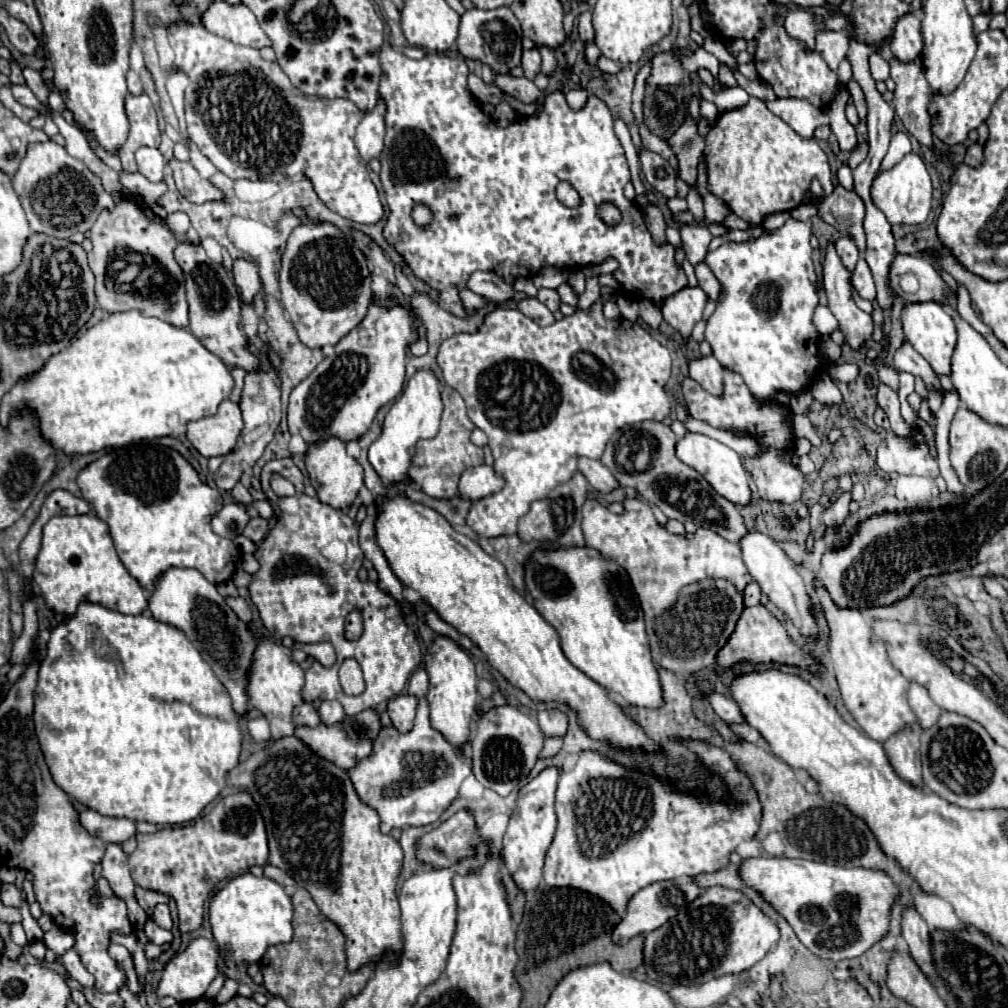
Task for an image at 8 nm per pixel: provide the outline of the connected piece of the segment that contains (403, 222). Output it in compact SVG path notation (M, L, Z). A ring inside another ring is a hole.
M389 44L383 46L381 50L381 70L383 70L383 76L381 76L381 84L379 84L379 98L385 102L387 110L385 110L385 128L387 128L387 134L385 134L385 148L381 152L381 172L379 172L379 180L381 180L381 188L385 192L385 200L387 200L387 206L389 206L389 216L385 220L385 226L383 226L383 236L385 240L403 256L405 264L411 268L411 272L415 274L415 278L427 282L433 290L439 292L439 306L451 314L455 314L457 318L467 318L469 312L465 310L463 302L461 302L461 296L459 292L463 288L467 288L467 280L471 278L473 272L477 270L483 270L483 272L495 272L501 280L505 280L507 284L513 284L517 278L533 278L541 268L545 266L555 266L555 268L575 268L575 266L591 266L591 264L599 264L603 262L605 258L615 258L619 262L619 268L615 272L615 278L617 282L621 282L621 286L625 286L625 292L631 292L629 296L637 298L637 300L649 300L653 302L657 308L661 308L663 300L677 294L679 290L683 290L689 282L687 282L687 276L683 272L683 268L675 262L675 248L671 244L655 244L645 222L643 222L643 212L631 202L625 198L623 194L623 186L631 180L631 174L629 174L629 166L627 166L627 158L625 158L625 150L617 138L617 134L613 132L613 116L609 112L609 108L595 96L589 96L587 104L583 110L579 112L573 112L567 102L565 102L565 96L563 92L553 92L549 94L547 102L545 102L545 110L541 110L539 116L527 116L527 118L521 118L521 122L513 122L511 126L507 128L499 128L479 106L479 102L475 102L473 94L469 92L467 88L467 76L469 76L469 70L465 66L465 60L461 58L449 58L445 54L437 54L437 52L431 52L431 54L425 54L421 60L411 60L407 58L405 54L401 52L395 52ZM561 180L567 180L567 182L577 182L577 192L583 200L583 204L579 208L567 208L563 206L557 196L555 196L555 186L561 182ZM417 202L425 204L433 214L435 218L427 224L427 228L421 228L421 226L415 226L413 218L411 218L411 212L413 208L417 206ZM597 202L613 202L621 214L623 214L623 222L615 228L607 228L605 222L601 222L595 214L595 208L597 208Z

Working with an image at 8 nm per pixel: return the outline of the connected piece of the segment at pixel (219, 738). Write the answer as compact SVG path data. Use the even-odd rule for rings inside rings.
M83 601L79 604L75 614L67 616L51 632L47 642L47 652L51 652L51 648L55 648L55 656L45 656L39 666L33 722L35 722L35 734L39 740L41 752L45 756L45 762L51 770L55 784L59 788L63 788L63 792L67 792L69 798L77 800L83 806L89 806L91 810L95 810L103 816L129 818L133 822L145 820L145 822L159 824L159 826L185 824L185 822L195 820L203 812L203 808L219 796L219 792L225 786L227 772L231 768L235 768L239 762L241 726L231 708L231 698L227 696L227 690L223 688L223 684L219 684L219 680L211 672L211 668L207 668L207 662L199 656L199 652L187 640L187 636L183 636L183 632L179 632L177 628L173 628L169 624L157 622L151 616L143 616L143 614L125 616L121 612L113 612L113 610L97 606L95 603ZM155 696L185 696L185 698L181 698L183 702L167 702L167 700L159 700Z

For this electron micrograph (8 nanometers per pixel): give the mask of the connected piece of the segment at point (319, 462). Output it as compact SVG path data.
M331 438L331 440L325 440L323 444L311 444L305 456L305 464L307 464L311 486L315 488L319 502L335 510L347 510L353 504L353 500L357 498L363 486L363 468L355 458L347 456L345 444L341 440Z

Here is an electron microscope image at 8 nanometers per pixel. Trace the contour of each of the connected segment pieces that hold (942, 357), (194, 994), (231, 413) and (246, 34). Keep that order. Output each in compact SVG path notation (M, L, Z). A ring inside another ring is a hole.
M937 302L907 304L903 310L903 332L907 342L931 364L935 374L951 374L951 356L957 344L957 328L943 306Z
M195 938L189 948L183 954L177 954L163 970L163 978L157 988L157 996L173 996L177 1002L195 1002L199 996L207 990L207 986L213 982L217 976L217 962L219 962L219 952L215 942L207 938Z
M223 400L215 416L207 416L187 424L187 440L201 456L213 458L231 452L241 430L241 408L231 400Z
M211 2L211 8L203 14L203 26L209 32L241 46L271 46L269 36L263 32L255 14L245 4L239 4L239 8L231 8L231 4Z

